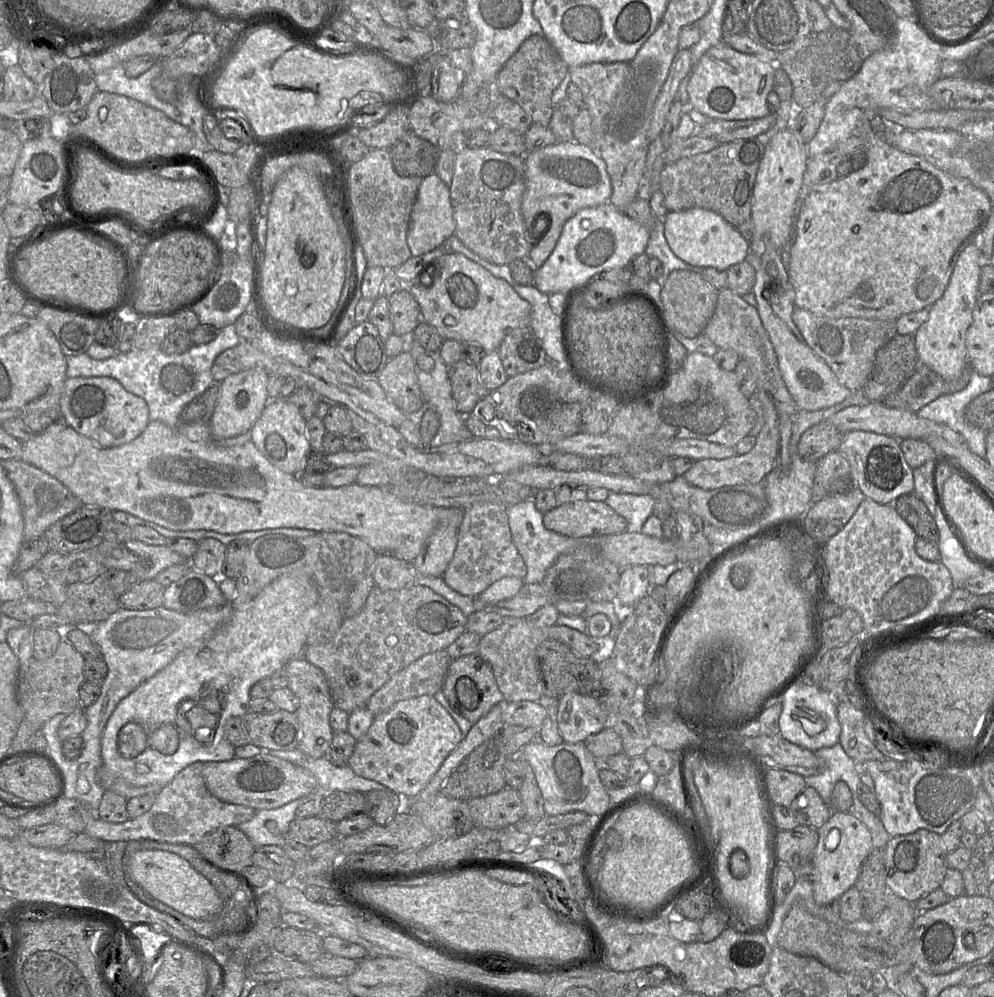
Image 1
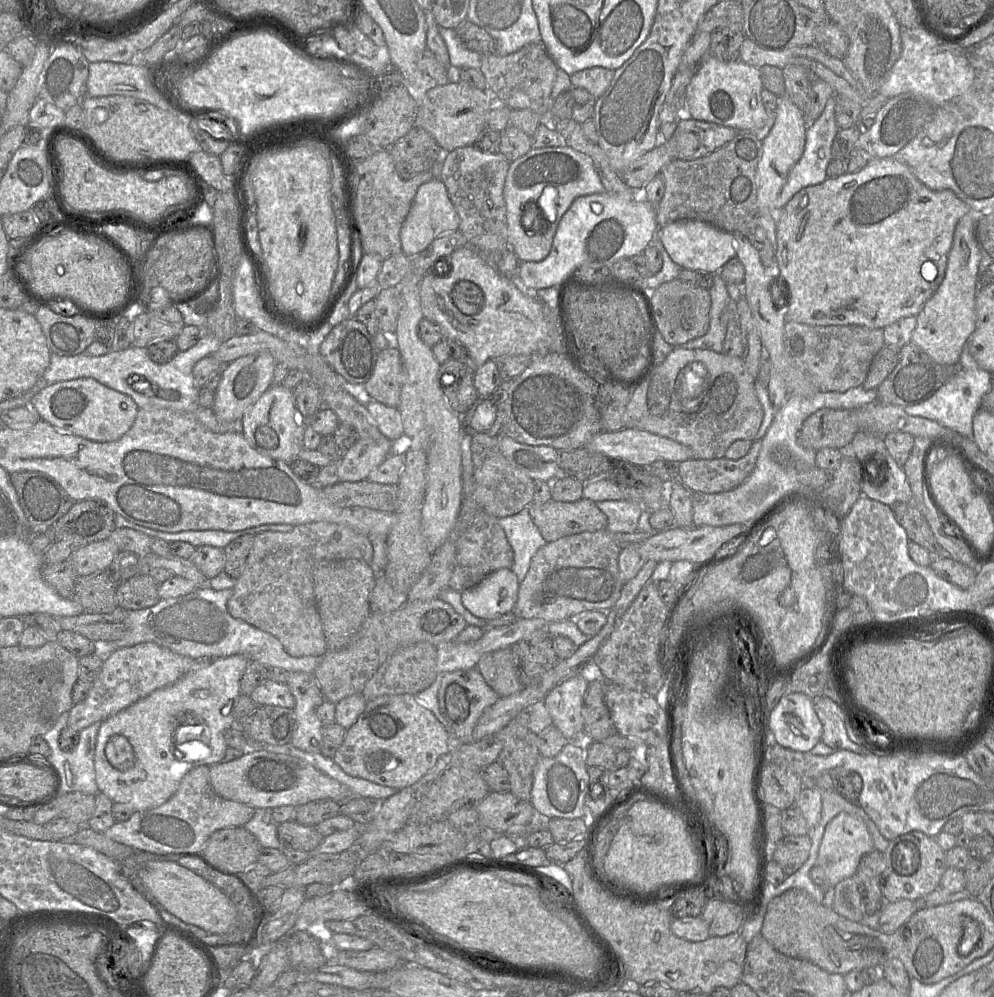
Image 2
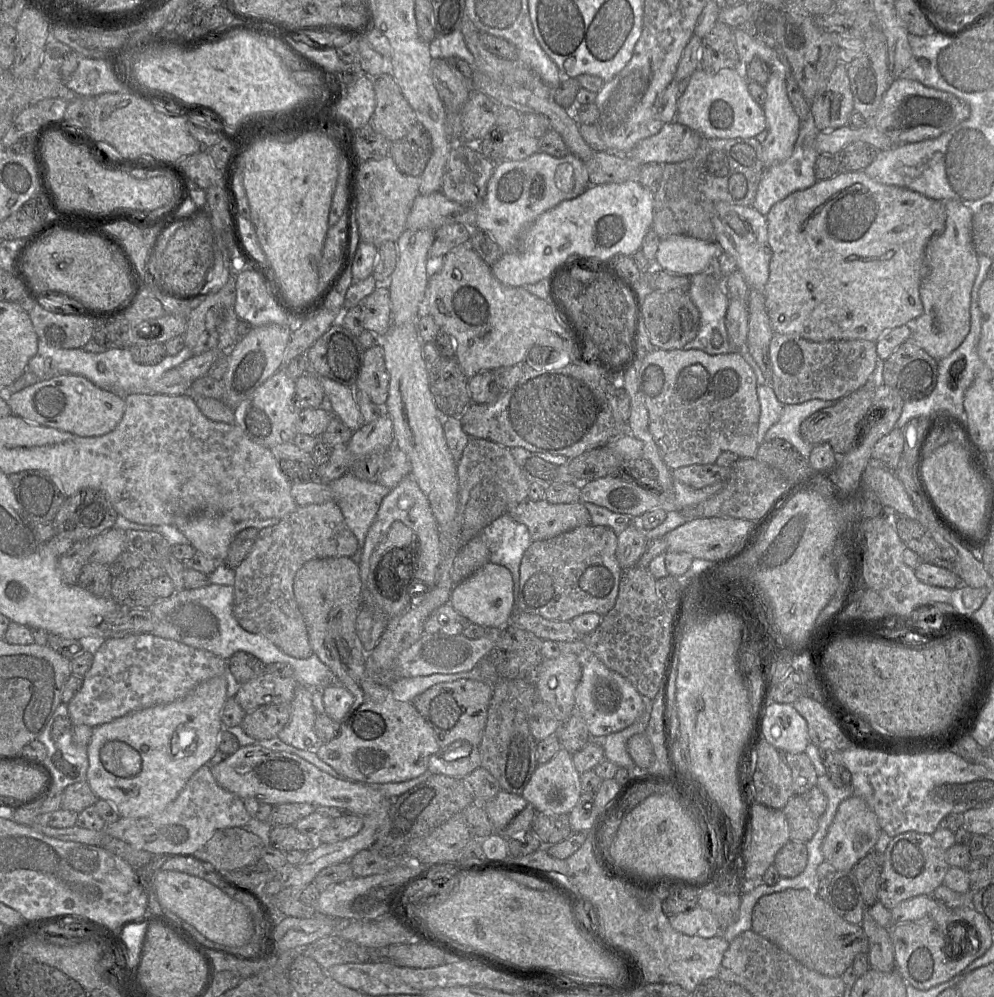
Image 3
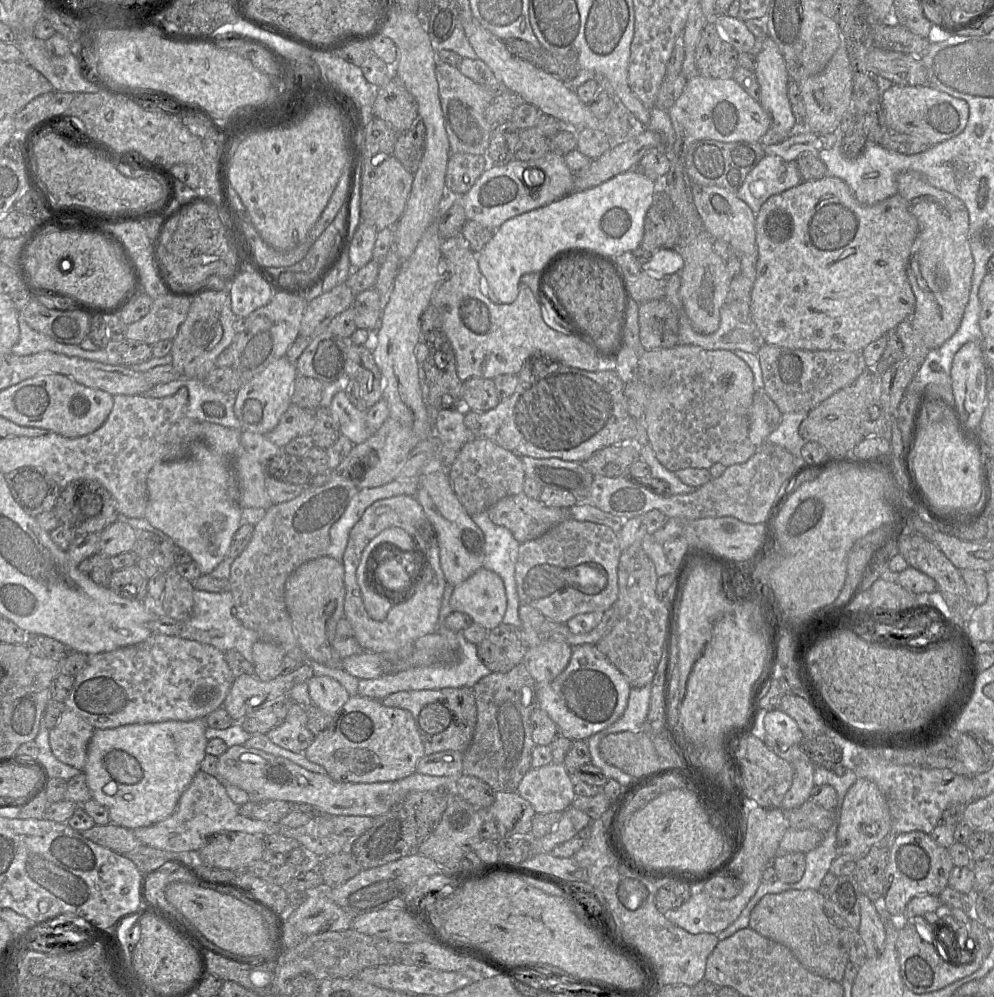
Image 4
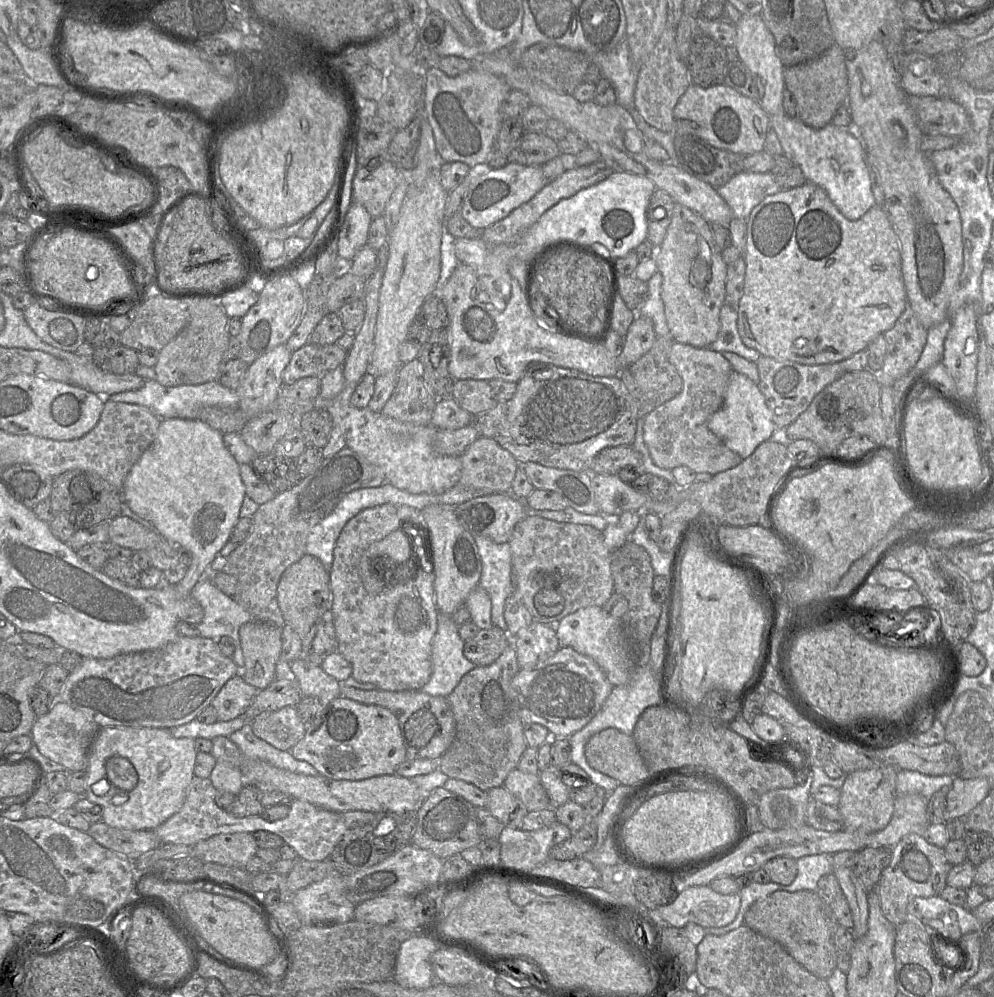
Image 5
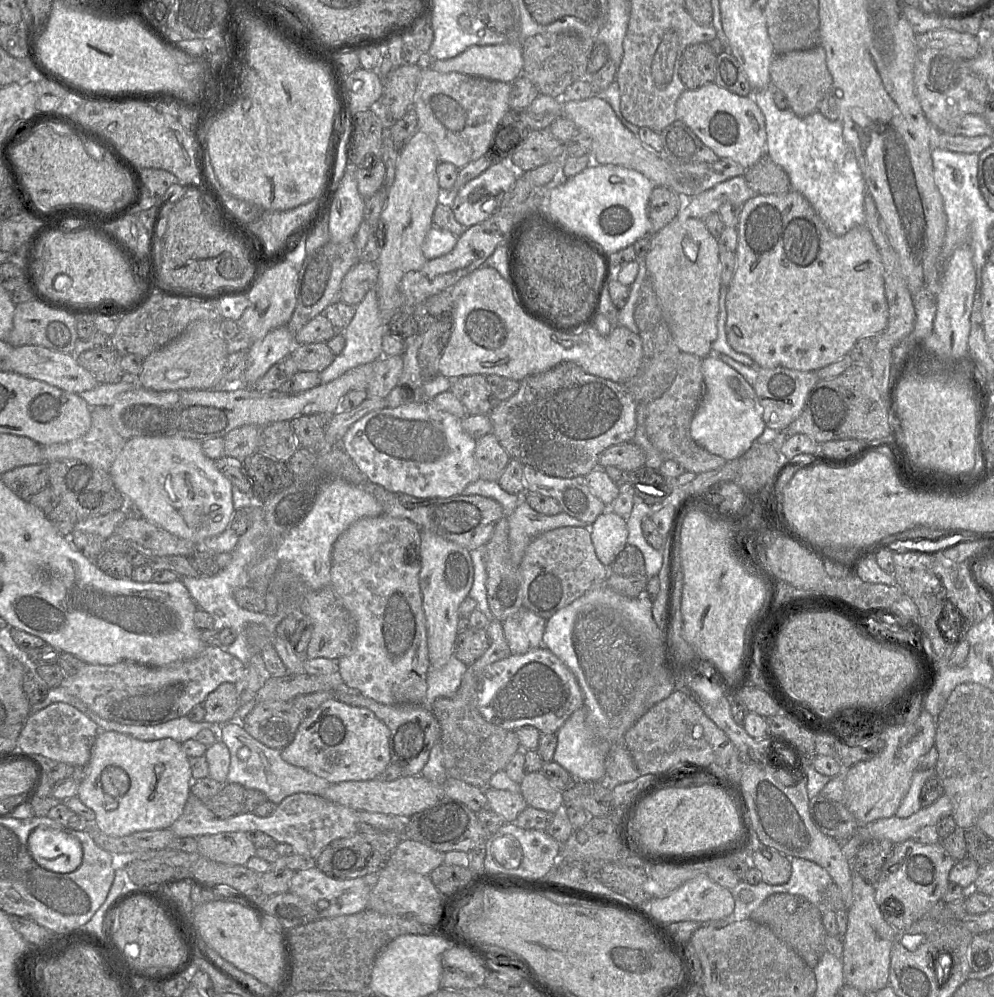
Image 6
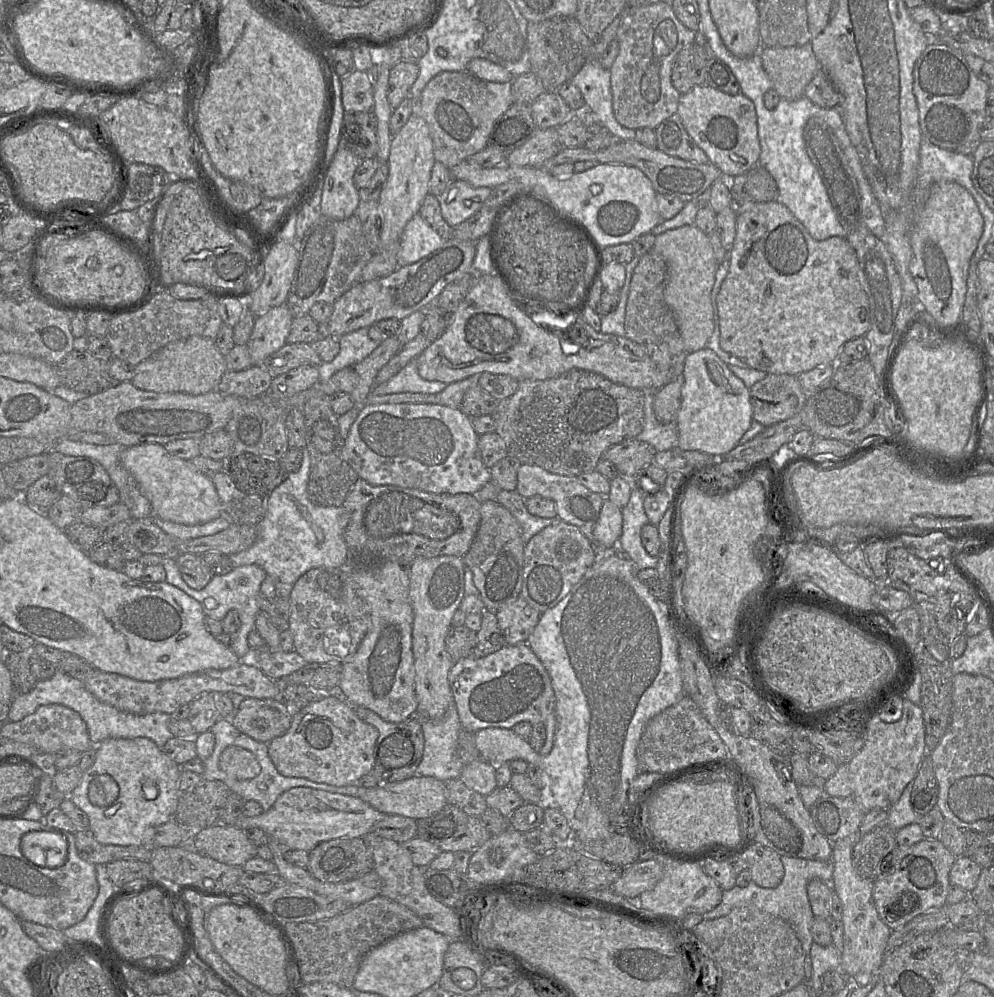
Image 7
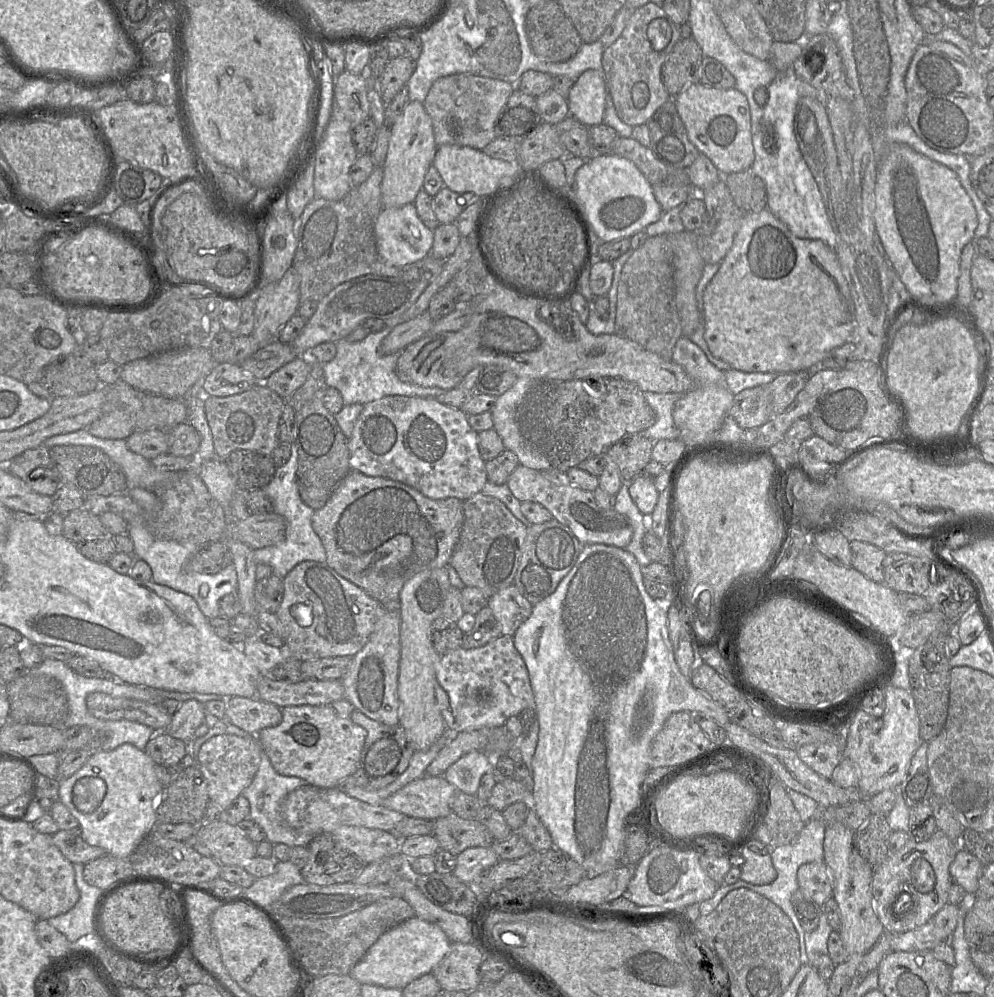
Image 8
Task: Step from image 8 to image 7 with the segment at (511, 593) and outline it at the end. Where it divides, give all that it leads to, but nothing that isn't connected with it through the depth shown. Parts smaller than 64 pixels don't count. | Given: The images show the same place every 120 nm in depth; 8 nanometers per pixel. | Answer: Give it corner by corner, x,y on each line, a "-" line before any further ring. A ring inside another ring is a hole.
521,597
495,613
506,645
525,644
539,622
541,613

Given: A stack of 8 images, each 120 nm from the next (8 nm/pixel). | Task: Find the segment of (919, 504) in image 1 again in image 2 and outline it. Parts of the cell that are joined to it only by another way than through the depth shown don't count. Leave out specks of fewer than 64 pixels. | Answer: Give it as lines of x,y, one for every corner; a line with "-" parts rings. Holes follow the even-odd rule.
896,502
891,508
909,541
925,548
931,554
932,561
933,558
951,558
938,544
928,521
914,502

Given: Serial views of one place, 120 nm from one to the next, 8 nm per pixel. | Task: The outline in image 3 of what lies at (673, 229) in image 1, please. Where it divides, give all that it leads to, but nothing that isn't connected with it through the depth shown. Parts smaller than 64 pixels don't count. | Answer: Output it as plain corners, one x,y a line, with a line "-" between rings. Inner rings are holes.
671,235
661,239
655,264
664,271
692,276
708,272
720,252
720,247
714,241

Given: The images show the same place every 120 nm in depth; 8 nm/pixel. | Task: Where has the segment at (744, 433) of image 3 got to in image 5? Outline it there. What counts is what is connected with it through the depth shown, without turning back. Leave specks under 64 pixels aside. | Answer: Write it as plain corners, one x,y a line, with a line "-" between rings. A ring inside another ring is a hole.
674,342
669,361
683,381
681,392
644,417
644,442
655,465
666,470
687,466
696,473
717,473
734,468
742,458
731,451
707,426
712,414
723,405
733,368
722,353

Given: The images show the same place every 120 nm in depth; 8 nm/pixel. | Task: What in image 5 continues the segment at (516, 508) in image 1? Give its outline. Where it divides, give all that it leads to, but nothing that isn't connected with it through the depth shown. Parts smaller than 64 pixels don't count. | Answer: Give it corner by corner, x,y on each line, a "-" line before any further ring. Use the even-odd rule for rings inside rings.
481,534
473,536
482,566
478,586
490,596
492,625
506,631
505,601
515,590
511,548
507,542
495,543

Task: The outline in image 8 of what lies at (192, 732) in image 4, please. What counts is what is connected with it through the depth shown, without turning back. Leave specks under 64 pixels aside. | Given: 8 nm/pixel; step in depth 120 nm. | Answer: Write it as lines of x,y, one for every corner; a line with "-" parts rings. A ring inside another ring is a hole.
124,743
110,751
94,752
76,773
60,780
59,801
76,818
88,844
104,849
108,855
129,858
144,837
154,830
158,823
157,802
164,789
155,772
156,764
144,750

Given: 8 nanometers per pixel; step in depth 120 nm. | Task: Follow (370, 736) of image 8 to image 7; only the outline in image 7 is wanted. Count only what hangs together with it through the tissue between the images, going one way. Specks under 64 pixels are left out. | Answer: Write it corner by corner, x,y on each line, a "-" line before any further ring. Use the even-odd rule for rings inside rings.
360,706
352,707
355,708
358,718
374,726
379,732
374,748
374,766
370,773
380,776
383,782
401,782
415,776
424,753
422,721
414,716
400,723
392,723
372,710

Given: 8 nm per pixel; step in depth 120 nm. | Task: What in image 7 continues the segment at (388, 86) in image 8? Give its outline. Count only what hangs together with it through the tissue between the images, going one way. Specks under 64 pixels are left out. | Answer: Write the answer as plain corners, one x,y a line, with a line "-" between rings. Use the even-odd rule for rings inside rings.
400,61
391,68
388,101
393,109
410,96
410,89
419,75
417,63

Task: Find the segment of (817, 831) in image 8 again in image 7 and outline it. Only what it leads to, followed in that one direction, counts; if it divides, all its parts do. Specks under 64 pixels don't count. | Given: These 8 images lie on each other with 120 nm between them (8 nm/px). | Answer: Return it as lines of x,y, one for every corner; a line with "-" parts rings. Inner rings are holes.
781,856
784,866
784,877
776,888
763,888
753,881
746,887
735,885
732,889
723,891
721,902
713,910
703,915
703,920
711,920
729,914
735,907
755,906
756,908
778,916
785,920
795,931
804,951
805,957
805,981
811,976
810,949
813,944
811,926
814,919
810,902
807,895
807,885
812,879
820,879
831,882
833,873
832,856
831,861
810,860
791,856

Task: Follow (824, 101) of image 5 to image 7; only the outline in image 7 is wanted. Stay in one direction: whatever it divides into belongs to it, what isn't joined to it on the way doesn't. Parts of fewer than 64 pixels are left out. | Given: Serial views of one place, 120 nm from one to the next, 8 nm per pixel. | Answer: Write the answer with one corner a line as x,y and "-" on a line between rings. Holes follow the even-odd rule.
810,43
792,47
766,47
760,49
765,72
774,90
786,100
805,96
805,89
821,69

